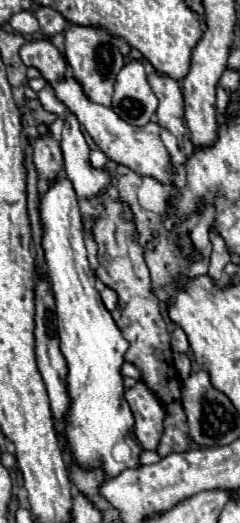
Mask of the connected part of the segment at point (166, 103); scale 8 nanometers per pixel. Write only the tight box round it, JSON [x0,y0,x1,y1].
[148,71,184,147]

